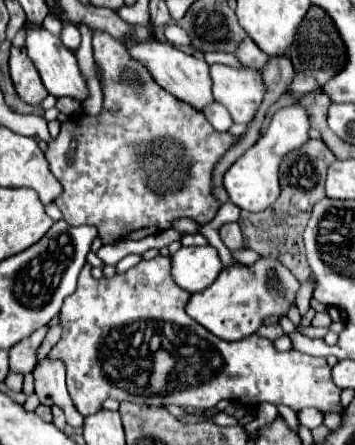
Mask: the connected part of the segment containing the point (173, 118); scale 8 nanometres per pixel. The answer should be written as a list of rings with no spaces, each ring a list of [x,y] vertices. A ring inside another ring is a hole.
[[[97,33],[101,34],[93,34],[93,58],[103,76],[103,108],[97,116],[85,114],[77,120],[79,126],[75,126],[75,130],[81,136],[81,142],[77,142],[77,156],[71,166],[65,164],[65,142],[49,142],[45,152],[51,174],[63,186],[55,204],[63,212],[65,222],[71,226],[95,226],[103,246],[119,240],[141,240],[159,234],[169,230],[177,218],[191,218],[197,224],[211,222],[221,208],[219,200],[213,196],[213,168],[239,140],[239,136],[217,132],[203,112],[197,112],[167,94],[151,78],[147,68],[127,54],[123,42],[109,34]]]

